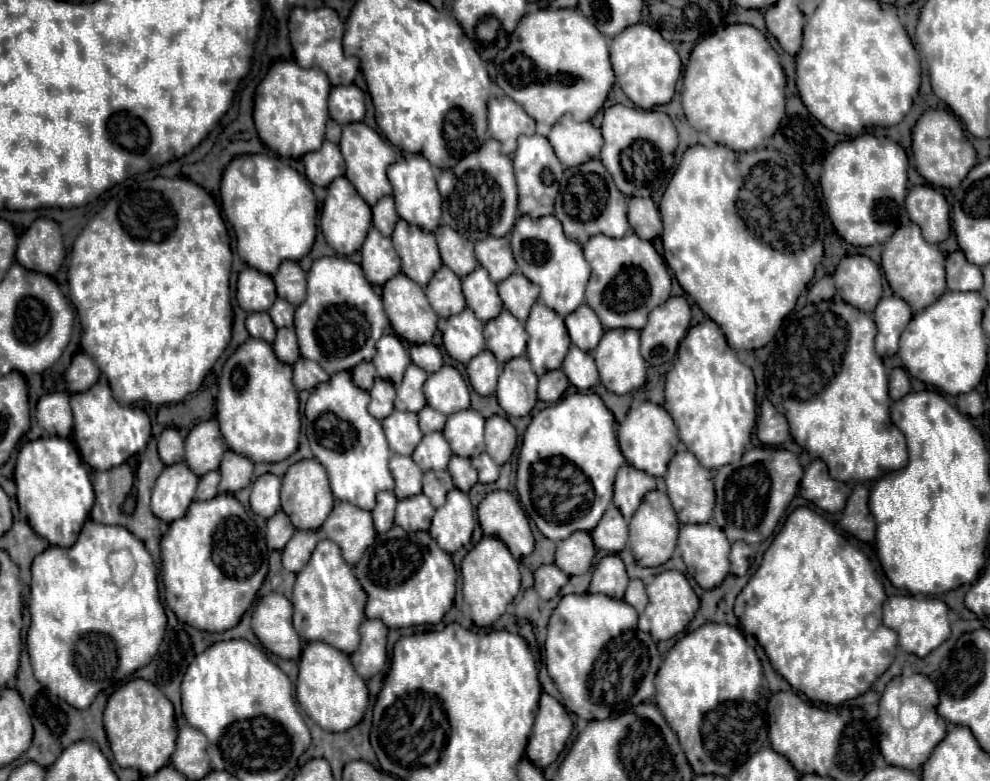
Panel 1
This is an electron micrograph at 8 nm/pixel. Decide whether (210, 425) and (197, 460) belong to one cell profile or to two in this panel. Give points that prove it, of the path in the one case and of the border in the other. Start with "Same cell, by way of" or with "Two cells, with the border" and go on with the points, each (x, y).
Same cell, by way of (198, 459)

